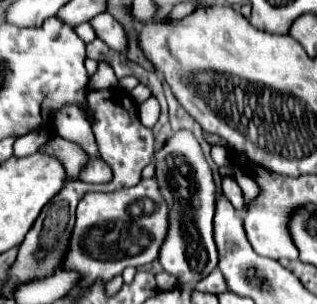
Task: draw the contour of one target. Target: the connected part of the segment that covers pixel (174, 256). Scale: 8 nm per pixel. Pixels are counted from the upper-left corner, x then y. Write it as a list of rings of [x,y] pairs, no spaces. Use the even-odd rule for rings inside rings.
[[[190,130],[174,132],[166,140],[166,144],[160,150],[156,150],[154,164],[156,164],[156,180],[158,180],[160,194],[162,194],[166,206],[170,210],[168,212],[168,232],[166,232],[164,242],[162,242],[158,262],[162,264],[162,268],[168,274],[176,276],[180,284],[196,284],[198,280],[208,276],[218,266],[218,252],[216,252],[216,244],[214,244],[214,238],[212,238],[212,218],[214,218],[214,202],[216,202],[216,184],[214,184],[214,178],[212,178],[212,168],[206,162],[204,154],[202,154],[202,148],[200,148],[198,140],[194,138],[194,134]],[[168,154],[172,154],[172,156],[182,154],[194,170],[198,194],[192,196],[192,200],[190,200],[190,204],[194,208],[192,212],[184,212],[180,202],[174,198],[172,190],[168,190],[168,184],[166,184],[166,176],[168,176],[166,156]]]

